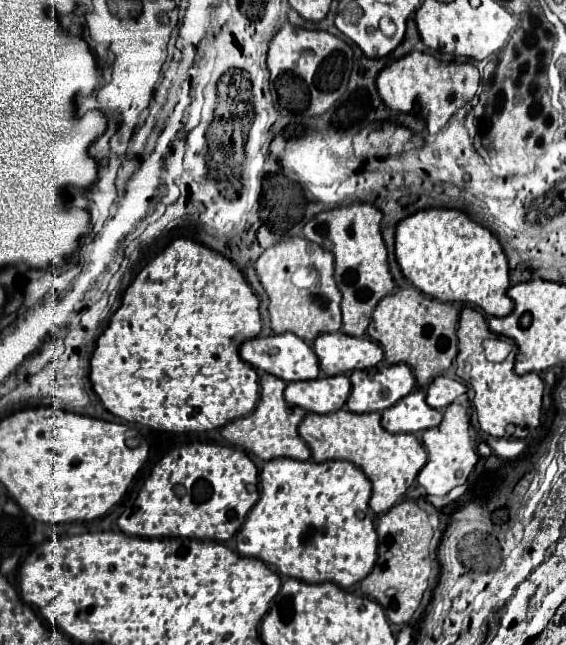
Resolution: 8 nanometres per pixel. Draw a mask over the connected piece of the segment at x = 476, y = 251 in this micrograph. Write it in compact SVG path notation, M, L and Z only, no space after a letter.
M430 208L420 210L404 218L396 228L396 260L402 268L402 274L430 298L440 302L466 302L482 308L488 316L502 318L512 312L514 302L508 298L506 290L510 288L508 278L508 260L500 248L500 242L492 236L490 230L470 220L460 210L448 208Z

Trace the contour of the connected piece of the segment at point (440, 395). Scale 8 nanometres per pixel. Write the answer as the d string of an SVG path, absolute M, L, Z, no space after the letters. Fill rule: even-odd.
M438 376L430 382L430 386L426 388L426 400L432 408L446 408L450 406L460 394L464 394L468 388L466 384L446 378L446 376Z

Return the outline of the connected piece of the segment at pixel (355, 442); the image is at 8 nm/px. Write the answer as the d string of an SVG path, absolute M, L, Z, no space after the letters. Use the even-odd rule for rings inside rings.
M338 410L334 414L306 414L298 428L300 436L306 440L306 444L312 450L312 458L316 462L326 462L326 460L346 460L356 464L372 482L372 498L370 498L370 508L376 514L388 512L398 498L404 496L404 492L414 484L418 472L426 464L426 450L422 442L414 434L390 434L380 426L380 414L378 412L368 412L366 416L358 416L348 410Z

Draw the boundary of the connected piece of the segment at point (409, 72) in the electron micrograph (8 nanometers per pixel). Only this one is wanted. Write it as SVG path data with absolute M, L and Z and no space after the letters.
M414 50L394 64L386 66L376 80L376 86L388 108L422 118L428 132L436 134L462 106L466 106L476 96L480 86L480 72L468 62L446 62L432 54Z

